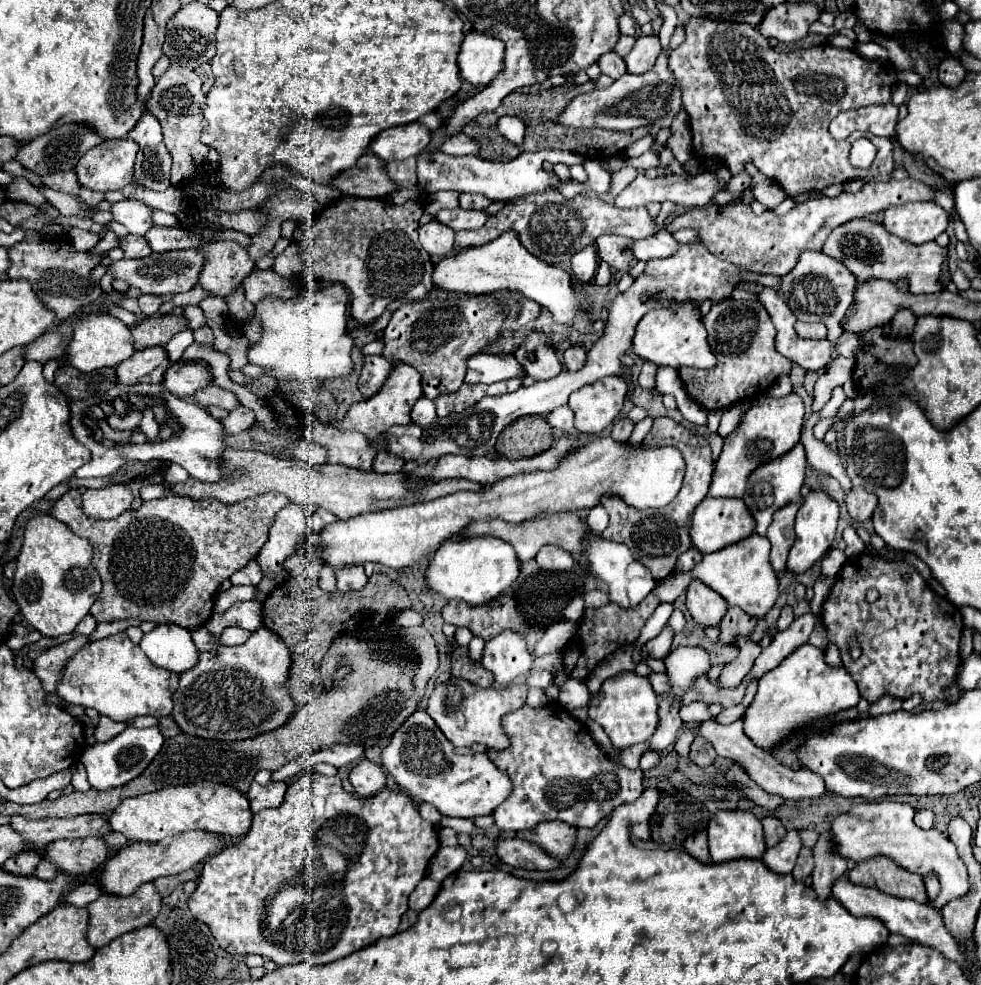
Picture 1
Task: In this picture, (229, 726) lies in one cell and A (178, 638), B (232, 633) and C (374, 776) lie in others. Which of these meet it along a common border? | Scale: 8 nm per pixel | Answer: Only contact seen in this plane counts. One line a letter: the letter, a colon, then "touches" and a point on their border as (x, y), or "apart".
A: touches (191, 665)
B: touches (234, 645)
C: apart

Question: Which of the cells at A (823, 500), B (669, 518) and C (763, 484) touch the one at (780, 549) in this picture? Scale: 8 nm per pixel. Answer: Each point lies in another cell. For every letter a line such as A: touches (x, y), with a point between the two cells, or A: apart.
A: touches (794, 532)
B: apart
C: touches (777, 511)

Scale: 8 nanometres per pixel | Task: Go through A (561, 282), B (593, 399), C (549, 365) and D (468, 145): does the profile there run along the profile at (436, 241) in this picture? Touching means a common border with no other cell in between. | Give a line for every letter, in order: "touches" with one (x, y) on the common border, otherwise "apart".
A: touches (443, 257)
B: apart
C: apart
D: apart

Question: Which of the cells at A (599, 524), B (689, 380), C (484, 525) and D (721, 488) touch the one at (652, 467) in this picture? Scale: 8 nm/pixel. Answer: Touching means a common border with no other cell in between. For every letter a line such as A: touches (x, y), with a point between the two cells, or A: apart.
A: touches (592, 506)
B: apart
C: touches (512, 522)
D: apart

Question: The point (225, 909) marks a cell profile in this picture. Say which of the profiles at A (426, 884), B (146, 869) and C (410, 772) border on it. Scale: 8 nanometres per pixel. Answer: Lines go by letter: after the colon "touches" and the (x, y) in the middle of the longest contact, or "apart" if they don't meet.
A: touches (412, 890)
B: touches (210, 856)
C: touches (407, 794)

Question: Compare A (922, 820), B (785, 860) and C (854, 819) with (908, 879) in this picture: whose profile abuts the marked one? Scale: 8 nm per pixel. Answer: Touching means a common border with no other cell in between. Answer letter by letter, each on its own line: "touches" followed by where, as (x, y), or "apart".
A: apart
B: apart
C: touches (894, 863)

